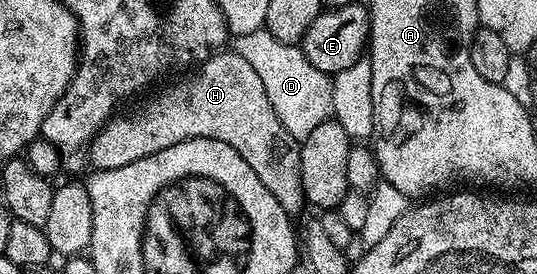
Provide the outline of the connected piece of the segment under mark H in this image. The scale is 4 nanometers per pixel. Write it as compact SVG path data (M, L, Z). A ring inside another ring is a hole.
M233 49L215 51L209 59L191 70L187 79L171 85L167 91L151 97L147 103L139 105L135 111L127 115L115 114L104 126L98 130L98 135L90 142L88 156L90 167L103 171L104 169L120 169L120 165L132 165L132 161L140 161L140 157L152 157L152 153L160 153L160 149L168 149L172 145L180 145L180 141L189 139L215 139L224 141L224 145L232 145L248 165L252 165L252 173L260 177L264 189L280 201L285 211L297 213L301 207L307 206L306 194L300 181L300 153L299 140L292 138L288 129L280 125L280 117L276 117L276 109L272 109L272 101L268 101L268 93L264 93L264 85L260 77Z

